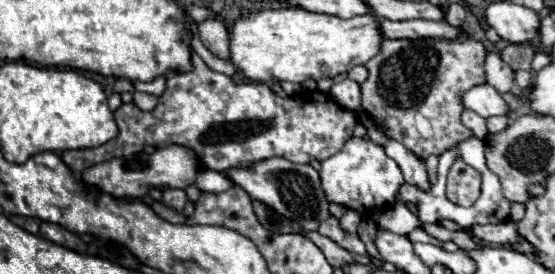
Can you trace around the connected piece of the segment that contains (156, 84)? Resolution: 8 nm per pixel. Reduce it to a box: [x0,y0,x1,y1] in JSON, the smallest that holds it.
[134,77,166,97]

